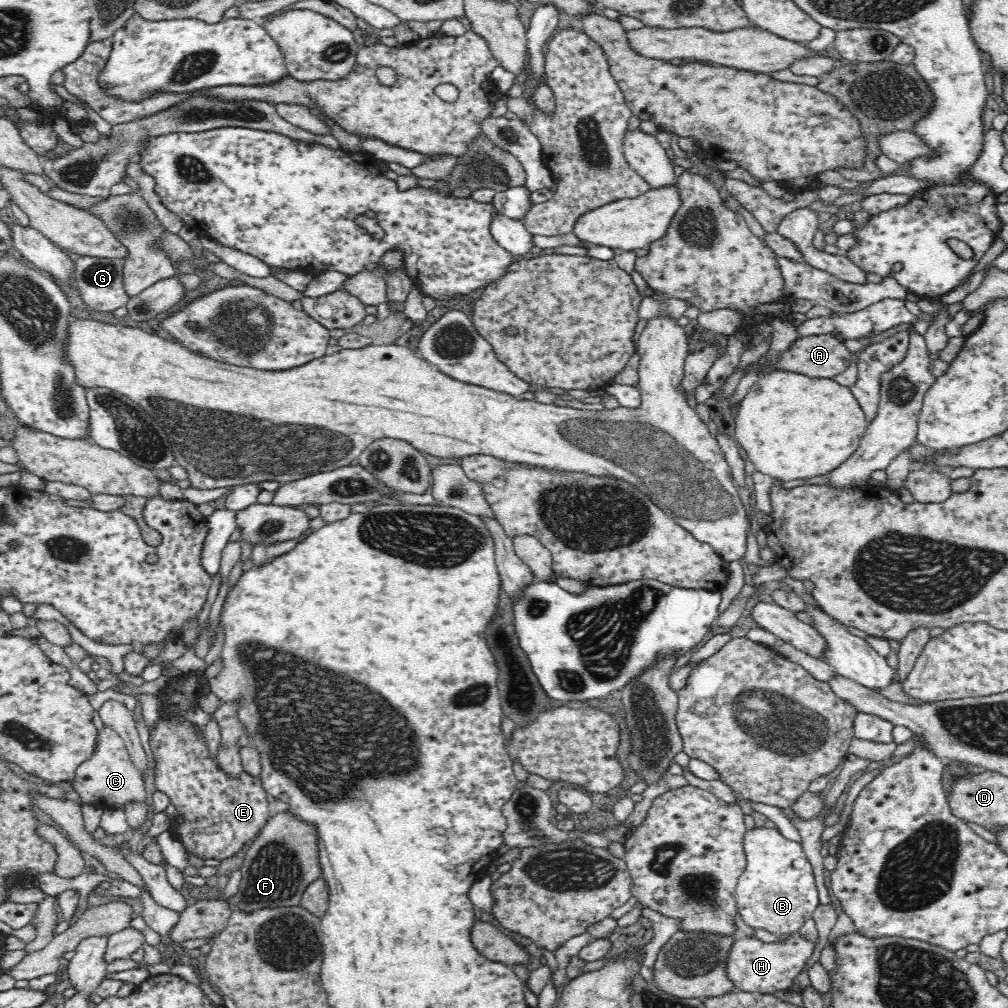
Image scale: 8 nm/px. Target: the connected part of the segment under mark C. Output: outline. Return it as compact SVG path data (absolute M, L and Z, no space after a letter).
M105 725L104 729L99 731L99 745L93 756L76 770L72 788L78 793L82 804L103 808L126 805L128 802L145 805L146 788L142 779L139 770L130 759L124 739L112 727Z

